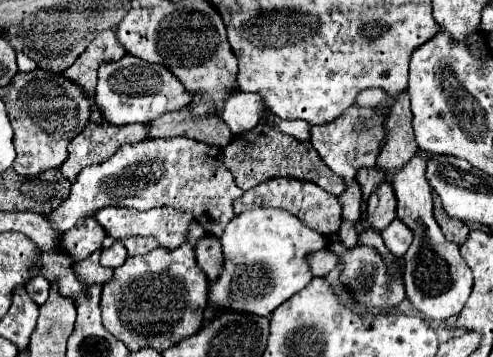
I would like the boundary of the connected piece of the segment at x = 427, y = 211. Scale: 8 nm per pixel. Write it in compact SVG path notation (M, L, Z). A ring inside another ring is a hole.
M416 155L394 181L394 193L398 201L398 219L414 233L414 241L404 255L404 287L410 303L428 319L450 319L460 313L468 293L472 291L472 271L460 257L456 245L448 243L440 225L434 219L432 189L426 181L426 157Z

